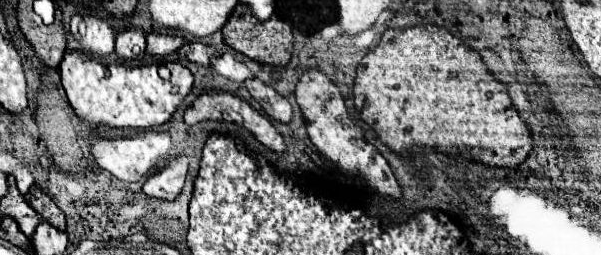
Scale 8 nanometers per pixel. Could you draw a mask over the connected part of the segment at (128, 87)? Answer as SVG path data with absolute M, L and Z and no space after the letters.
M66 50L60 64L62 86L74 108L74 114L92 130L98 128L152 128L166 124L184 98L190 94L194 76L188 68L180 64L168 66L172 72L170 82L158 76L156 66L110 66L104 68L98 60L90 60L78 52Z

